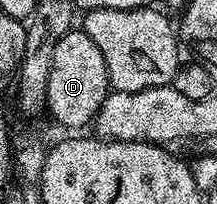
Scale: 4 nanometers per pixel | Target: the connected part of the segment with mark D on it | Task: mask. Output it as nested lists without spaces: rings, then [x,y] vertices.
[[[72,30],[57,42],[57,50],[53,50],[53,70],[49,70],[49,86],[47,87],[46,111],[63,128],[83,128],[94,121],[95,115],[101,110],[101,106],[107,101],[109,95],[109,81],[105,60],[93,38],[82,30]]]

